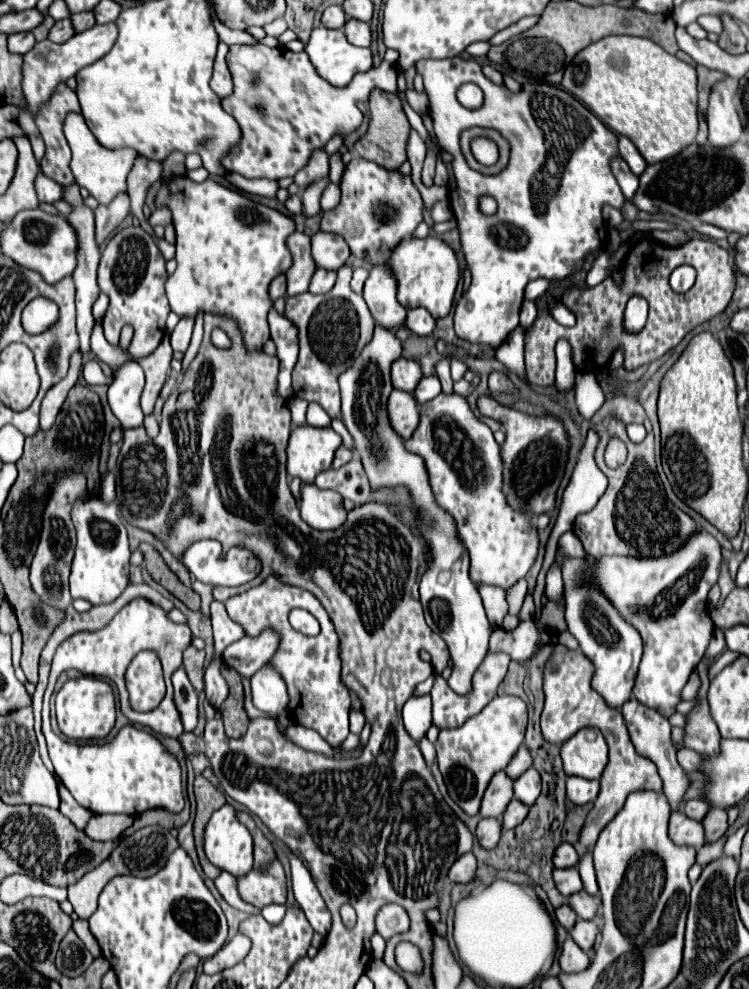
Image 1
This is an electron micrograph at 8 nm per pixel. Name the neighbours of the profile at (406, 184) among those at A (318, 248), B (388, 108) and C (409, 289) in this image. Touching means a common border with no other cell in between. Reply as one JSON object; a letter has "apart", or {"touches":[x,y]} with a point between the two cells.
{"A":{"touches":[342,239]},"B":{"touches":[373,162]},"C":{"touches":[395,245]}}

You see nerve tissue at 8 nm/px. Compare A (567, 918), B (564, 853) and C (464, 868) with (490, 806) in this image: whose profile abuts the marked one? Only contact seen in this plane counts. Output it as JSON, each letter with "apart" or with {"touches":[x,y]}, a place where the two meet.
{"A":"apart","B":"apart","C":"apart"}

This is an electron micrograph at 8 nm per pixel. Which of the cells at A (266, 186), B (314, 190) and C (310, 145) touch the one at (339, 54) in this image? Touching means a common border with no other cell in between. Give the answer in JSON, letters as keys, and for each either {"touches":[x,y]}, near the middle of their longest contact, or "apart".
{"A":"apart","B":"apart","C":{"touches":[327,80]}}

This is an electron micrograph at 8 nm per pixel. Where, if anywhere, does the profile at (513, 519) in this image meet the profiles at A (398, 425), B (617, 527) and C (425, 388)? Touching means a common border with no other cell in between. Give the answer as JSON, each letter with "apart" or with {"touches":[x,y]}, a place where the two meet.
{"A":{"touches":[417,423]},"B":"apart","C":{"touches":[431,399]}}

